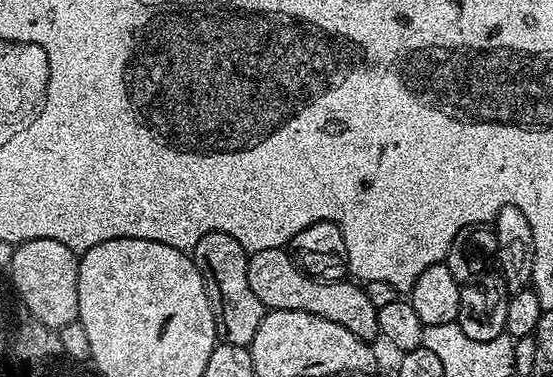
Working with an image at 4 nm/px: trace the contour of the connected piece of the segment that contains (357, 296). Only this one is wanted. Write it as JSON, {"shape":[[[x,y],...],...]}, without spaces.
{"shape":[[[271,248],[251,253],[248,257],[248,277],[250,290],[254,290],[258,302],[262,302],[265,309],[302,310],[318,318],[338,322],[338,326],[346,326],[350,334],[363,340],[372,342],[377,339],[380,330],[376,321],[377,308],[370,302],[370,298],[366,298],[364,289],[359,283],[325,282],[314,276],[307,276],[303,268],[284,248]]]}

